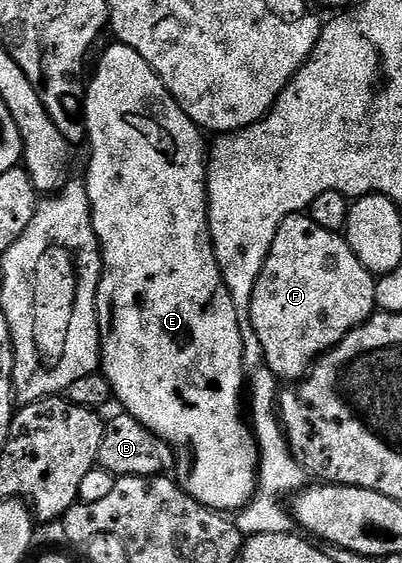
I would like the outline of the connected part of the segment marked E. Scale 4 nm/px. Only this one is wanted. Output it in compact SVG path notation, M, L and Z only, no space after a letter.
M120 44L112 45L102 52L101 59L97 62L97 71L94 74L92 71L85 92L85 133L87 135L87 147L89 146L89 171L83 175L83 181L87 188L89 203L91 204L91 224L95 228L95 236L97 237L98 244L101 246L101 283L97 289L97 323L101 329L101 364L99 370L105 379L109 381L109 386L113 390L113 398L116 401L121 401L120 409L124 413L130 414L135 420L139 420L139 424L143 424L143 428L147 428L152 434L159 436L173 449L175 471L177 470L175 478L176 481L181 483L181 487L195 500L199 500L199 504L210 506L210 508L218 512L236 512L242 506L247 505L253 499L255 491L257 491L257 442L253 439L250 423L243 413L243 391L246 389L247 379L245 376L245 357L243 356L243 336L239 336L239 324L241 323L242 315L239 313L235 300L231 300L231 292L227 292L227 284L221 275L221 269L213 251L211 232L209 231L209 190L205 186L205 179L207 177L207 138L205 142L204 136L206 137L206 135L203 133L202 127L196 126L185 115L183 108L179 108L179 104L173 99L171 92L167 92L163 80L159 80L159 76L151 68L151 64L147 64L147 60L143 60L143 56L139 56L139 52L135 52L135 48Z

